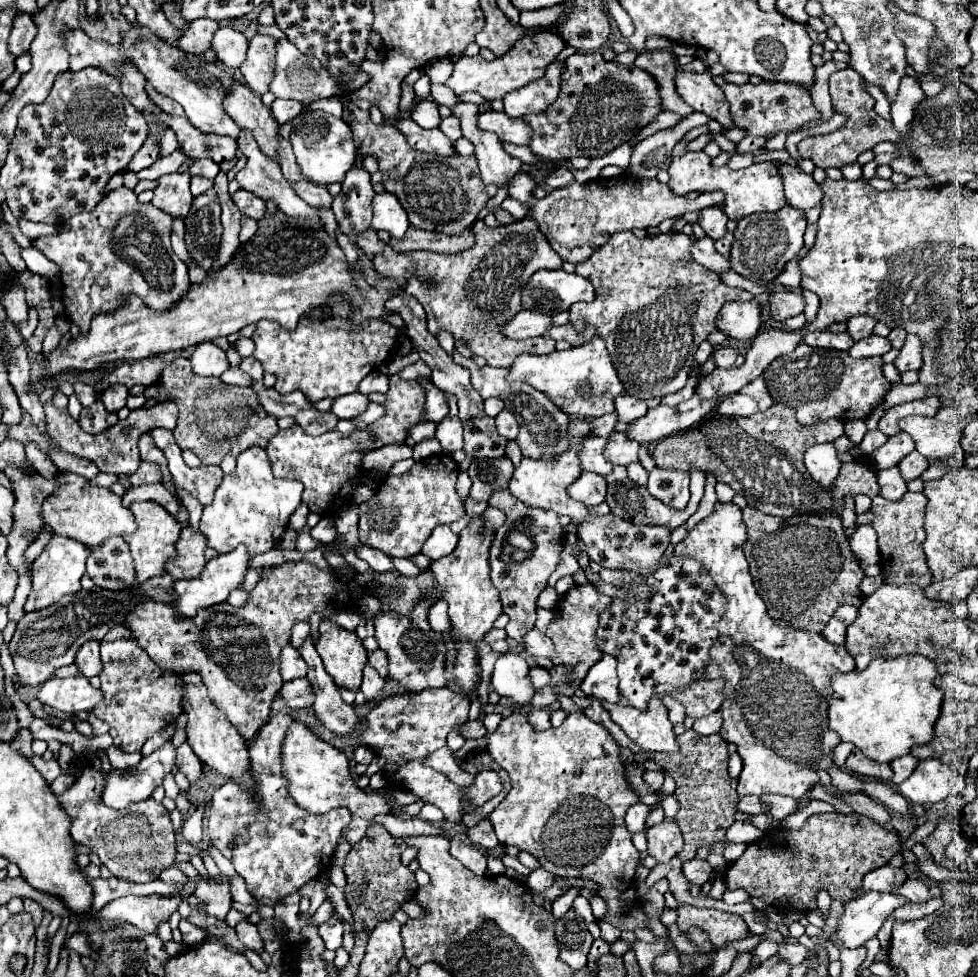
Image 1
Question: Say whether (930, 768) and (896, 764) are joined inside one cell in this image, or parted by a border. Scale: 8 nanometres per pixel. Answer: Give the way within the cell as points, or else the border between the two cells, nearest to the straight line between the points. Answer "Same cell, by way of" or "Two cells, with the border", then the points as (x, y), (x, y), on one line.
Two cells, with the border (895, 787), (911, 776), (915, 767), (919, 764), (919, 760)

